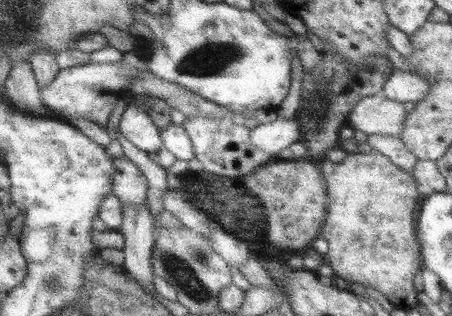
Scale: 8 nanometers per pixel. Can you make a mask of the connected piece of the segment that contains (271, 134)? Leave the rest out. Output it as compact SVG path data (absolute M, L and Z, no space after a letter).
M296 116L292 119L276 119L275 122L254 127L252 143L267 154L278 158L280 150L289 148L294 142L304 141L305 133Z

